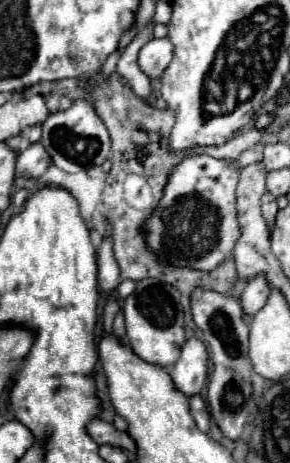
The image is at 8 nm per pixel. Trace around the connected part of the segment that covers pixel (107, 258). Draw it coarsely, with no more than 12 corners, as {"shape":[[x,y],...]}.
{"shape":[[112,238],[98,248],[98,290],[114,292],[120,268]]}

